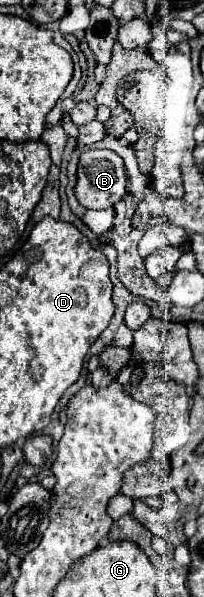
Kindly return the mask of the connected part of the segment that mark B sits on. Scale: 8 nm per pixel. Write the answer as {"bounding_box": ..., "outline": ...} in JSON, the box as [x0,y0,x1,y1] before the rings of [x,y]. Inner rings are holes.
{"bounding_box":[76,149,126,209],"outline":[[[90,149],[80,155],[76,199],[86,209],[106,209],[126,195],[122,159],[110,149]]]}

